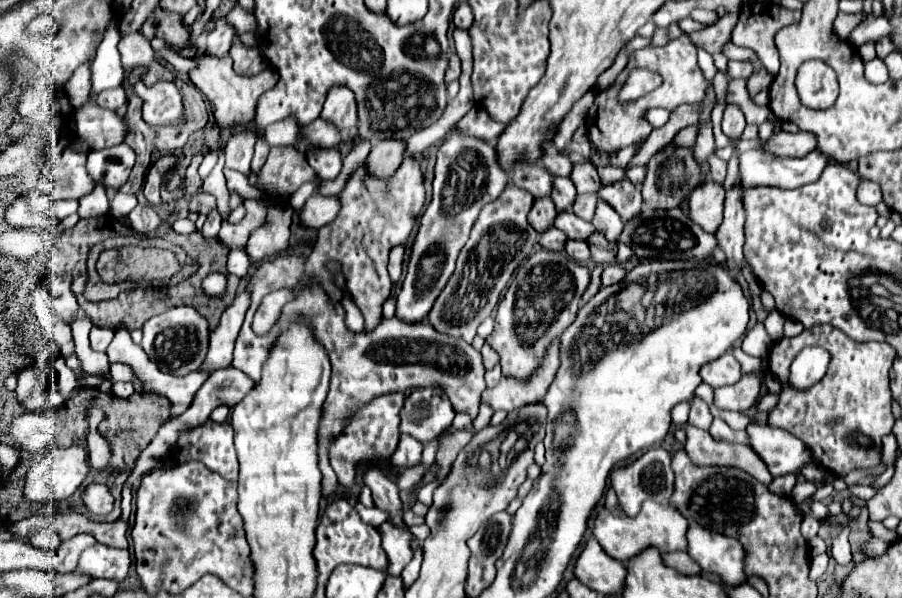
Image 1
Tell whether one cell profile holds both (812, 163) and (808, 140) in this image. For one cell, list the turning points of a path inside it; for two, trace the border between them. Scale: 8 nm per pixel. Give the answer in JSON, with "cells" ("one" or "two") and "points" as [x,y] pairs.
{"cells":"two","points":[[763,150],[767,152],[767,154],[777,155],[778,157],[791,158],[805,157],[806,155],[808,155],[808,153],[811,153],[815,150]]}

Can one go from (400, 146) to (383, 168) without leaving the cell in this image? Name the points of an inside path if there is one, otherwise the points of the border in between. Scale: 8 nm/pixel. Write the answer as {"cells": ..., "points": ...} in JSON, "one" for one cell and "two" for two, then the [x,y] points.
{"cells":"one","points":[[393,157]]}

